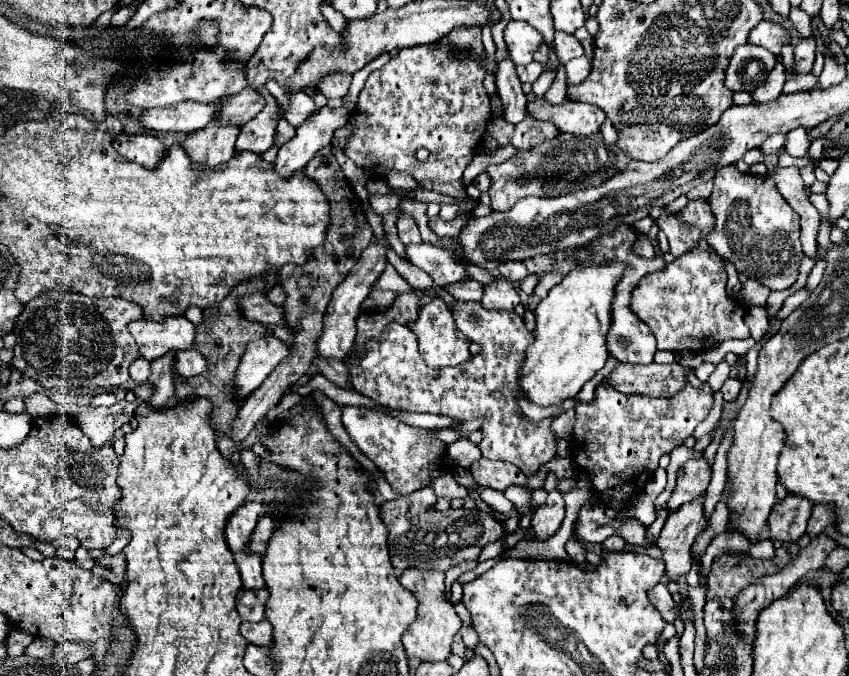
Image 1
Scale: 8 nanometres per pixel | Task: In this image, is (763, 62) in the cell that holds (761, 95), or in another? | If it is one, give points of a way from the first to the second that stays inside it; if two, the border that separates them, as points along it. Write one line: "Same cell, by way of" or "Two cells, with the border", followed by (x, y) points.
Two cells, with the border (752, 93), (765, 83), (768, 74), (773, 70), (779, 59)

